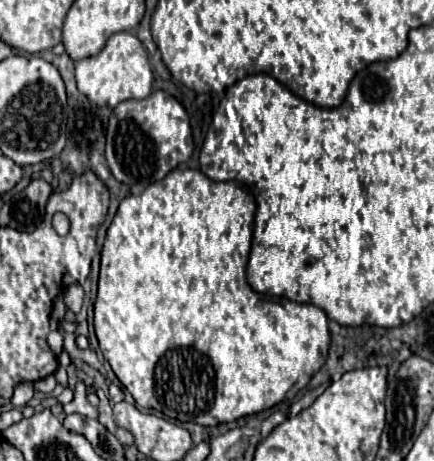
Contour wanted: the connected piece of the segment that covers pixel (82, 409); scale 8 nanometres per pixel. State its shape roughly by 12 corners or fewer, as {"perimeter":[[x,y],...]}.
{"perimeter":[[76,381],[74,399],[64,405],[66,413],[96,419],[98,409],[86,401],[86,385]]}

